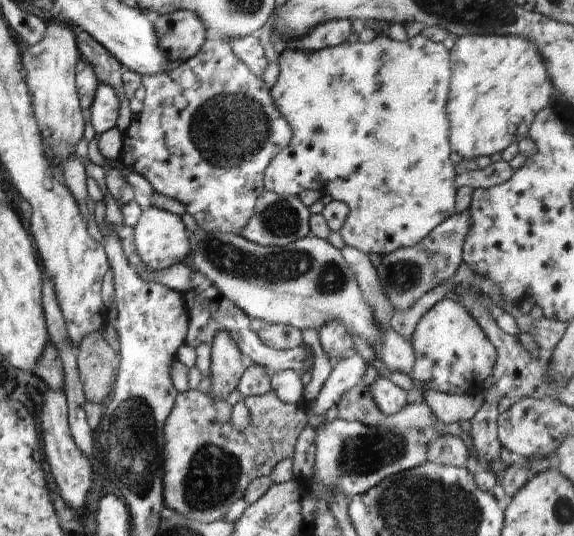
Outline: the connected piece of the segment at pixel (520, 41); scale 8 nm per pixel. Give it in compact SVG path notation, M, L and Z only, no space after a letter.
M465 34L450 50L451 86L447 98L447 120L451 124L449 145L462 159L499 154L507 146L528 137L535 116L551 102L555 86L539 48L523 36Z

